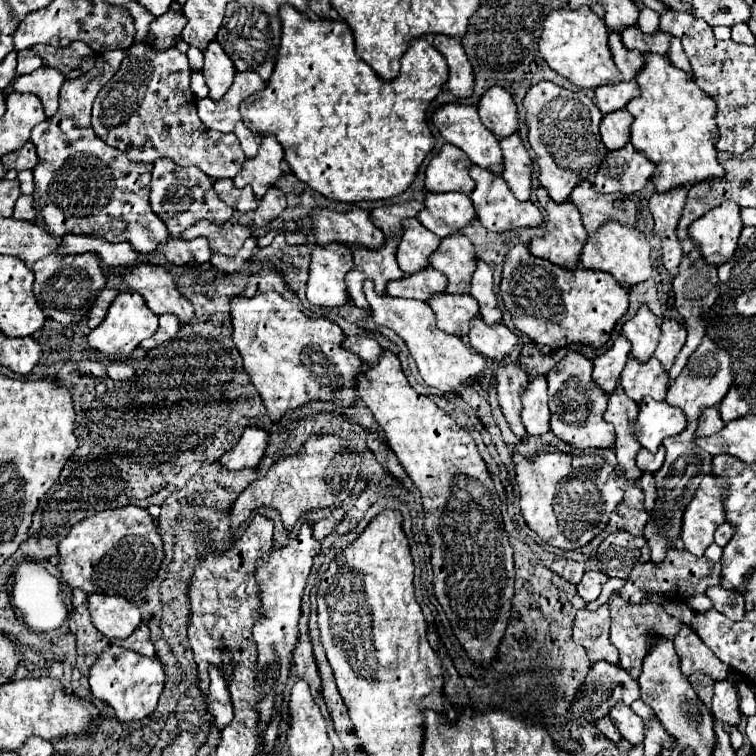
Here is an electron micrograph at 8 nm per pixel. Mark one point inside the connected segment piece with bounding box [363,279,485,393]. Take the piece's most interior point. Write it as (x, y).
(444, 361)

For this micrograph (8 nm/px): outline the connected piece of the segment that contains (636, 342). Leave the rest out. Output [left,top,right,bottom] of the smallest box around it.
[621,305,659,361]

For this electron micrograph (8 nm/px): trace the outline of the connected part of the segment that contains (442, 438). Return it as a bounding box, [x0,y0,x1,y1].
[357,351,513,663]

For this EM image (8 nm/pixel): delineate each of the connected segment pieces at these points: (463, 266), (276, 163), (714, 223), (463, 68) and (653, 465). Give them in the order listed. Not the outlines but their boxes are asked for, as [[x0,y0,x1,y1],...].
[[429,231,477,295],[233,135,283,199],[687,203,743,267],[433,35,473,97],[637,447,665,473]]

